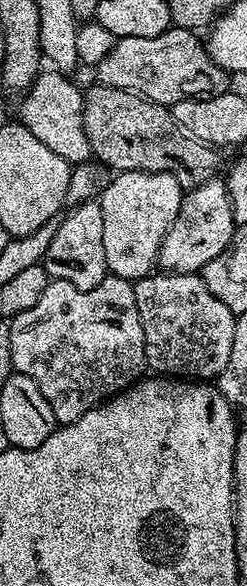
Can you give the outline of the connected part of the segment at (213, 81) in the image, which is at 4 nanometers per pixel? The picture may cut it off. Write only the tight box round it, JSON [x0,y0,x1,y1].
[95,26,230,107]

